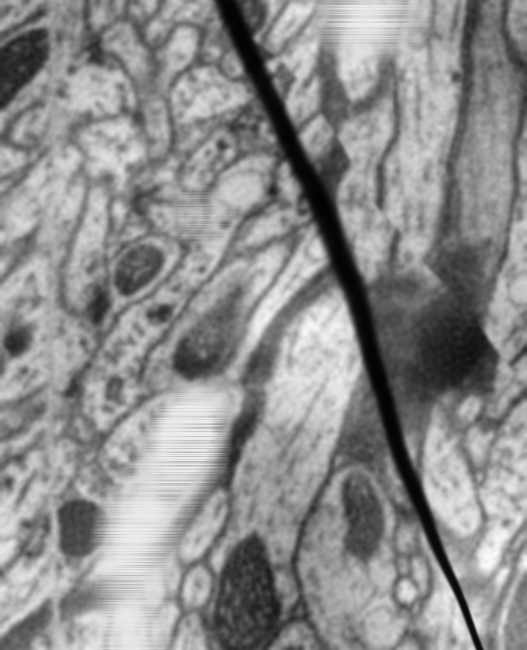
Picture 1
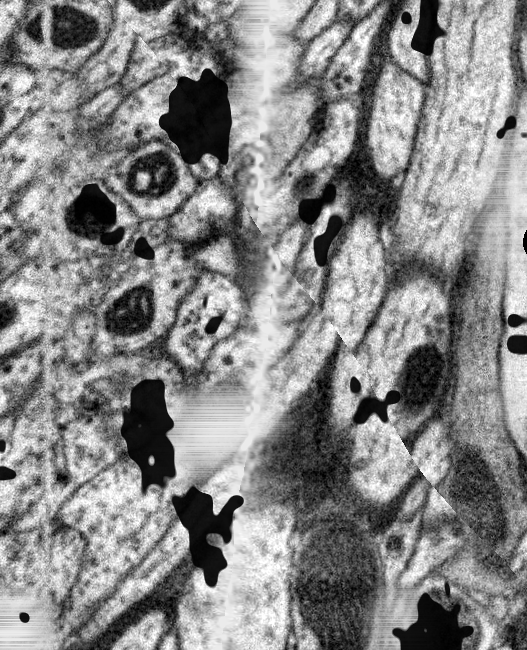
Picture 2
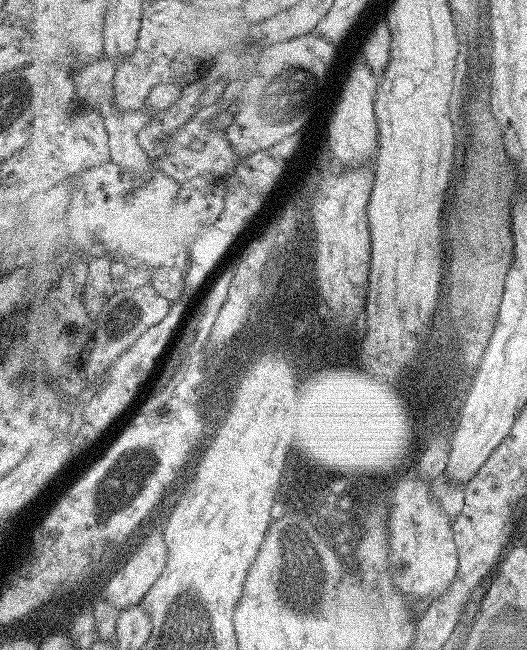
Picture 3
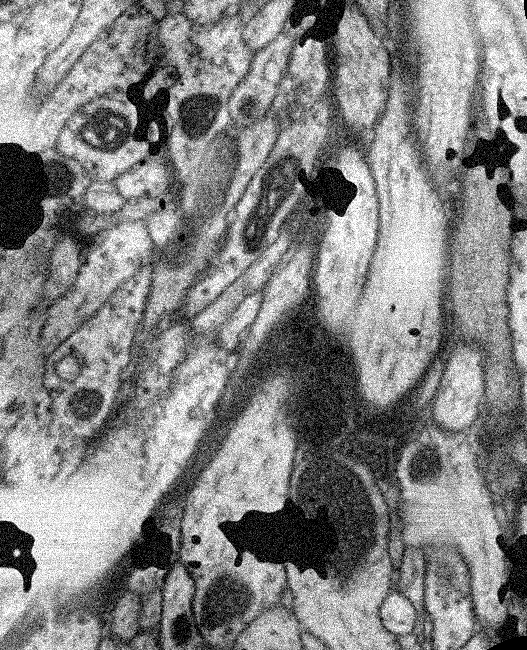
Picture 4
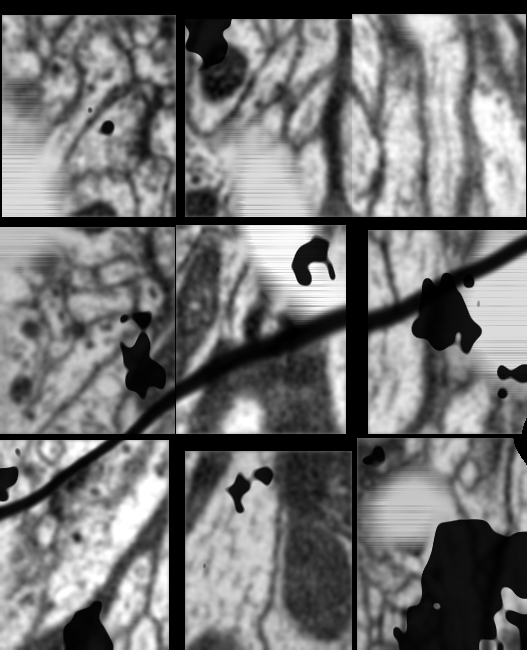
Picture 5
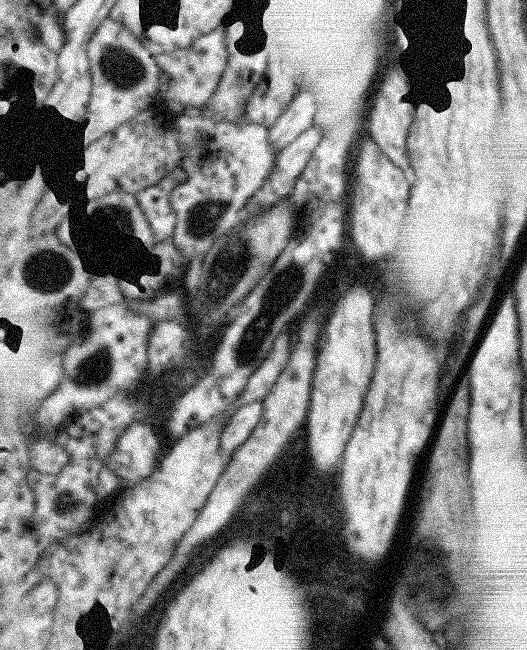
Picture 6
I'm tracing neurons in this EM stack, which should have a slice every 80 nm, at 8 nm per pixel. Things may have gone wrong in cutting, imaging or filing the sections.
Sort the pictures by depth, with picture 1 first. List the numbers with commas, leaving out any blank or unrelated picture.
1, 3, 5, 4, 6, 2

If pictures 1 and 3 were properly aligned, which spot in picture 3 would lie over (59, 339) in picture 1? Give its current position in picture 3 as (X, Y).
(50, 391)

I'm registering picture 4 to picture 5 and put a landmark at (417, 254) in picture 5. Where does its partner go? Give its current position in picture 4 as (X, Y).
(405, 150)

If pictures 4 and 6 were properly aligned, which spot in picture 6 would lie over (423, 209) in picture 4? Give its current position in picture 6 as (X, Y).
(425, 334)

